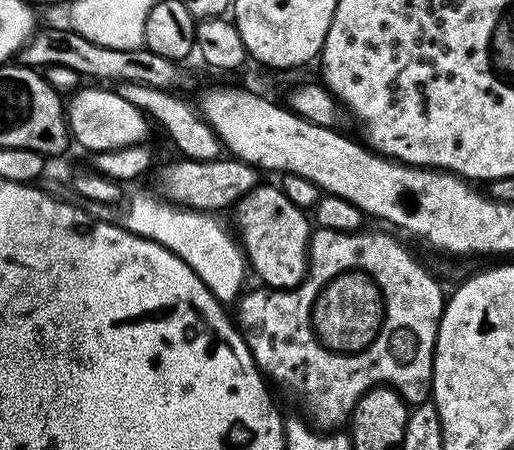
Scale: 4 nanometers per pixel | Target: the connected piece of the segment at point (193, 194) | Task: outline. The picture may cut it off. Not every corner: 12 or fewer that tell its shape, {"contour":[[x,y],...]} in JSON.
{"contour":[[180,158],[153,172],[166,202],[207,213],[260,186],[240,159]]}

